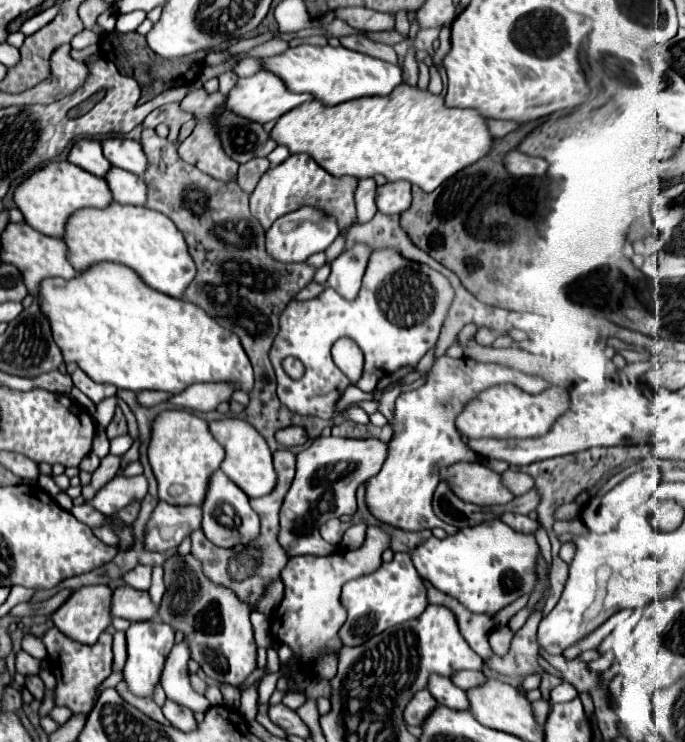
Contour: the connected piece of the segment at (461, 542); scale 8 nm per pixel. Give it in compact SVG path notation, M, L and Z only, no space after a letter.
M502 520L484 522L484 526L458 530L444 540L428 538L412 550L412 562L418 574L440 592L456 598L470 612L496 614L522 594L534 588L534 568L538 544L534 534L520 534Z

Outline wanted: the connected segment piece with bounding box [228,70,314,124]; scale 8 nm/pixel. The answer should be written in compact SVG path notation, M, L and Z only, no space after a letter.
M260 70L258 74L254 74L250 78L240 78L240 82L236 84L236 88L228 96L228 106L232 108L232 112L236 112L236 114L240 114L240 116L244 116L248 120L266 124L270 120L278 120L282 114L286 114L292 108L296 108L296 106L300 106L304 102L310 102L310 100L314 100L312 94L290 92L280 76L276 76L270 70Z

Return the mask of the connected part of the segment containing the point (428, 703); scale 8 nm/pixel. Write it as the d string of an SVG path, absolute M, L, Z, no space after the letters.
M422 690L420 694L416 694L416 698L412 698L412 702L408 704L406 716L410 726L422 726L424 720L432 714L432 710L438 706L438 702L432 698L432 694L428 690Z

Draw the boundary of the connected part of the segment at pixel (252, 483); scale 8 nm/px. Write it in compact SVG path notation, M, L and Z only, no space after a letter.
M226 418L218 422L210 422L210 432L214 438L224 446L226 450L226 462L222 462L222 472L240 488L248 494L248 498L260 498L270 494L276 488L276 470L272 464L272 452L264 438L248 426L248 422L238 420L238 418Z

